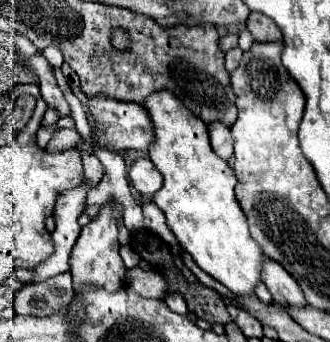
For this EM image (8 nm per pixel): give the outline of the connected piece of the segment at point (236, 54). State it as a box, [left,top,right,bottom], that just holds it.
[226,46,244,72]

